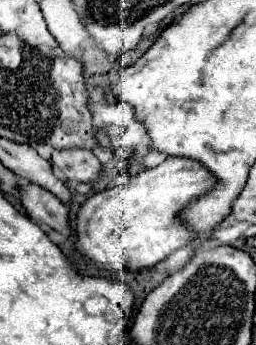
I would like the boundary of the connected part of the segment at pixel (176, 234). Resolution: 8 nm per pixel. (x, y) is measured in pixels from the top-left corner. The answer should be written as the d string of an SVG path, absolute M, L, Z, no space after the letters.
M167 157L161 165L137 173L129 183L99 191L81 205L77 215L77 251L85 259L99 265L101 269L109 269L109 271L121 271L125 267L131 271L137 271L143 267L149 269L159 261L163 261L173 251L195 241L197 233L191 231L181 221L179 213L187 205L191 205L193 201L197 201L199 197L215 189L215 185L217 185L217 179L199 161L187 159L187 157Z

